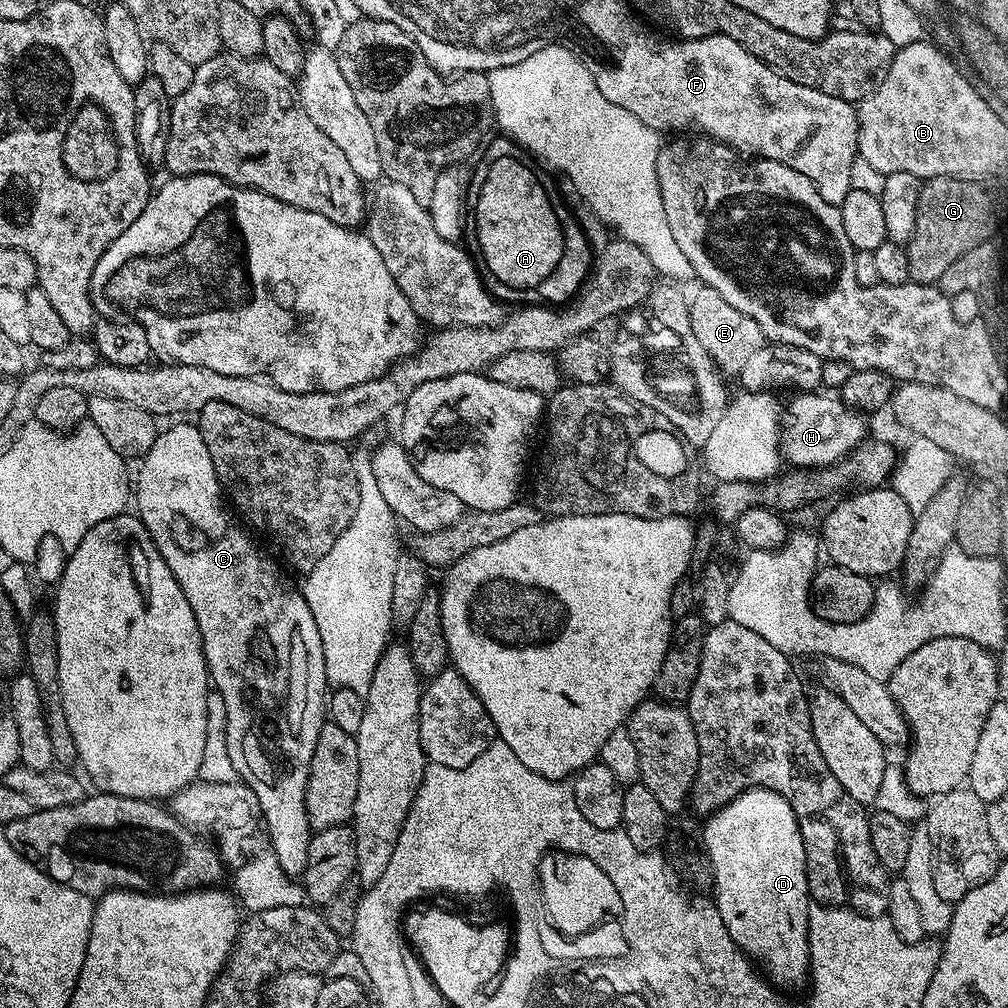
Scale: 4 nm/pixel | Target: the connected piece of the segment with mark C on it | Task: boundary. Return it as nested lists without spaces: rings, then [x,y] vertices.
[[[184,422],[169,423],[172,425],[165,432],[163,429],[157,435],[154,446],[150,446],[150,450],[139,461],[140,473],[137,476],[135,473],[134,476],[134,512],[146,526],[154,546],[158,546],[158,554],[162,554],[162,558],[166,558],[166,566],[170,566],[170,574],[174,574],[174,578],[178,578],[178,586],[182,586],[182,594],[186,594],[186,602],[190,602],[190,610],[194,610],[194,618],[198,622],[198,630],[202,634],[202,646],[204,647],[204,657],[208,663],[211,687],[220,692],[226,702],[226,750],[230,750],[230,762],[234,762],[237,777],[247,784],[250,790],[254,790],[254,794],[258,798],[262,824],[266,832],[268,828],[267,843],[272,848],[273,854],[277,856],[278,864],[288,877],[300,878],[304,875],[306,854],[310,850],[313,833],[312,827],[308,825],[308,815],[306,814],[306,782],[310,774],[310,762],[314,758],[314,746],[318,746],[318,734],[326,722],[326,693],[330,688],[326,678],[326,666],[322,658],[322,638],[318,638],[318,626],[314,622],[314,614],[310,614],[310,606],[306,606],[303,591],[297,585],[295,588],[284,577],[285,569],[279,563],[276,565],[232,521],[233,513],[222,495],[220,479],[216,476],[214,462],[210,462],[210,450],[206,450],[206,442],[202,442],[199,427],[195,423],[180,423]]]

